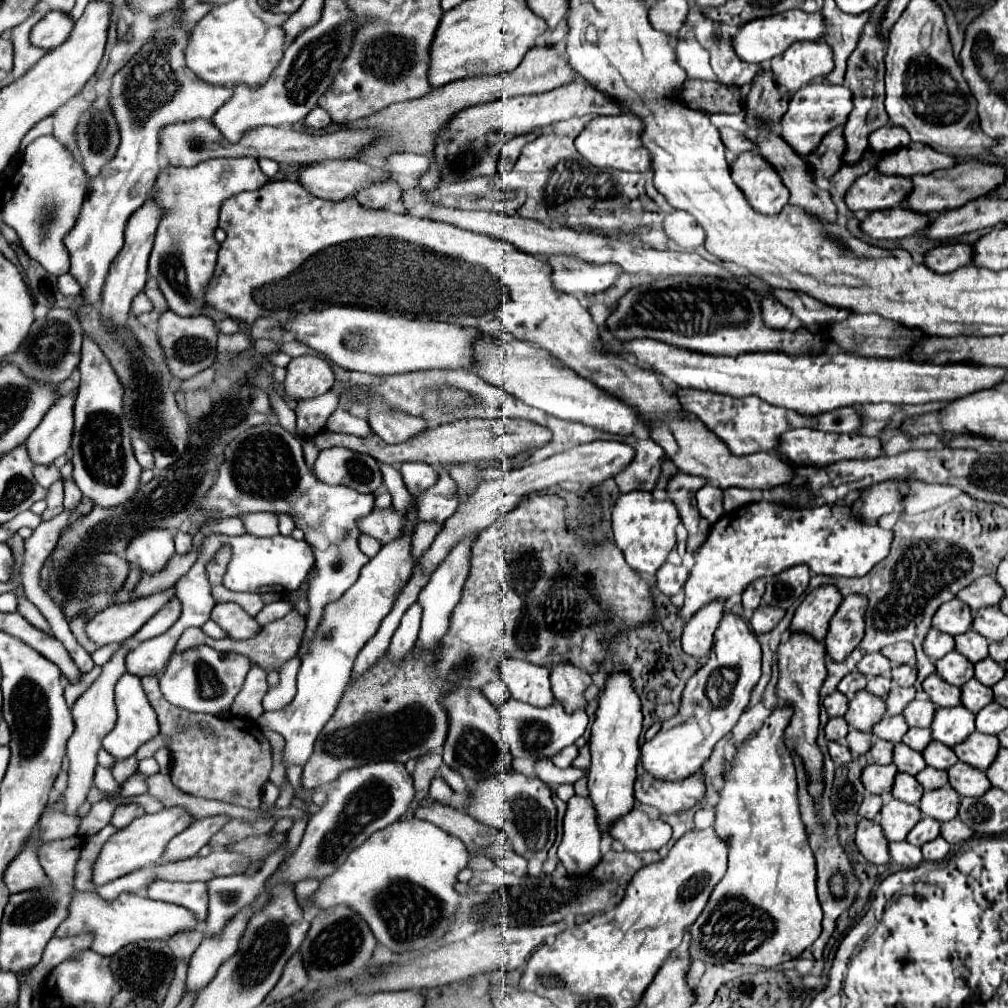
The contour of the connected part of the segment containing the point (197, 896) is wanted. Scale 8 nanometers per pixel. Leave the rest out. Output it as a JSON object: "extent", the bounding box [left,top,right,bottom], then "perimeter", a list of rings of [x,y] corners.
{"extent":[147,882,207,920],"perimeter":[[[155,882],[149,886],[147,896],[151,900],[163,900],[185,906],[199,920],[207,916],[207,886],[205,882]]]}

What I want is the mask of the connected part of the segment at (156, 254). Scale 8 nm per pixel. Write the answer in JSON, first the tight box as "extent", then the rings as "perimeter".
{"extent":[149,158,267,316],"perimeter":[[[213,158],[193,168],[167,166],[155,182],[157,202],[167,208],[163,216],[155,246],[149,258],[149,274],[159,280],[159,288],[169,308],[179,316],[199,316],[205,308],[205,290],[213,278],[219,242],[213,232],[217,230],[219,208],[225,198],[245,190],[257,190],[267,182],[257,160],[253,158]]]}

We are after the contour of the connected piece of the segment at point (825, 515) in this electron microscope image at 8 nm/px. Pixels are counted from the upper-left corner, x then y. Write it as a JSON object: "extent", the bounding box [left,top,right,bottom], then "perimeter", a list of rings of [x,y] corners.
{"extent":[679,500,893,622],"perimeter":[[[769,500],[753,502],[743,508],[737,508],[725,516],[721,516],[709,530],[705,542],[699,546],[699,550],[693,552],[695,566],[689,572],[689,578],[685,582],[685,602],[679,608],[679,618],[687,622],[699,608],[709,604],[711,600],[727,600],[735,594],[741,594],[753,580],[765,576],[771,578],[789,564],[807,564],[813,574],[843,574],[843,576],[863,576],[867,574],[877,562],[881,562],[889,554],[889,546],[893,540],[891,530],[881,530],[875,522],[865,524],[859,518],[855,518],[849,512],[847,506],[827,504],[813,510],[791,510],[785,506],[777,506]]]}

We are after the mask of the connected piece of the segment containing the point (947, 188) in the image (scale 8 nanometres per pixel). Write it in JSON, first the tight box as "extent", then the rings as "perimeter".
{"extent":[907,160,1003,214],"perimeter":[[[975,160],[955,164],[953,168],[945,170],[935,170],[931,174],[917,174],[911,176],[913,190],[909,192],[907,206],[919,214],[935,214],[941,210],[951,210],[957,206],[963,206],[965,202],[971,202],[973,198],[985,196],[989,190],[993,190],[997,184],[1003,182],[1003,168],[993,166],[993,164],[981,164]]]}

